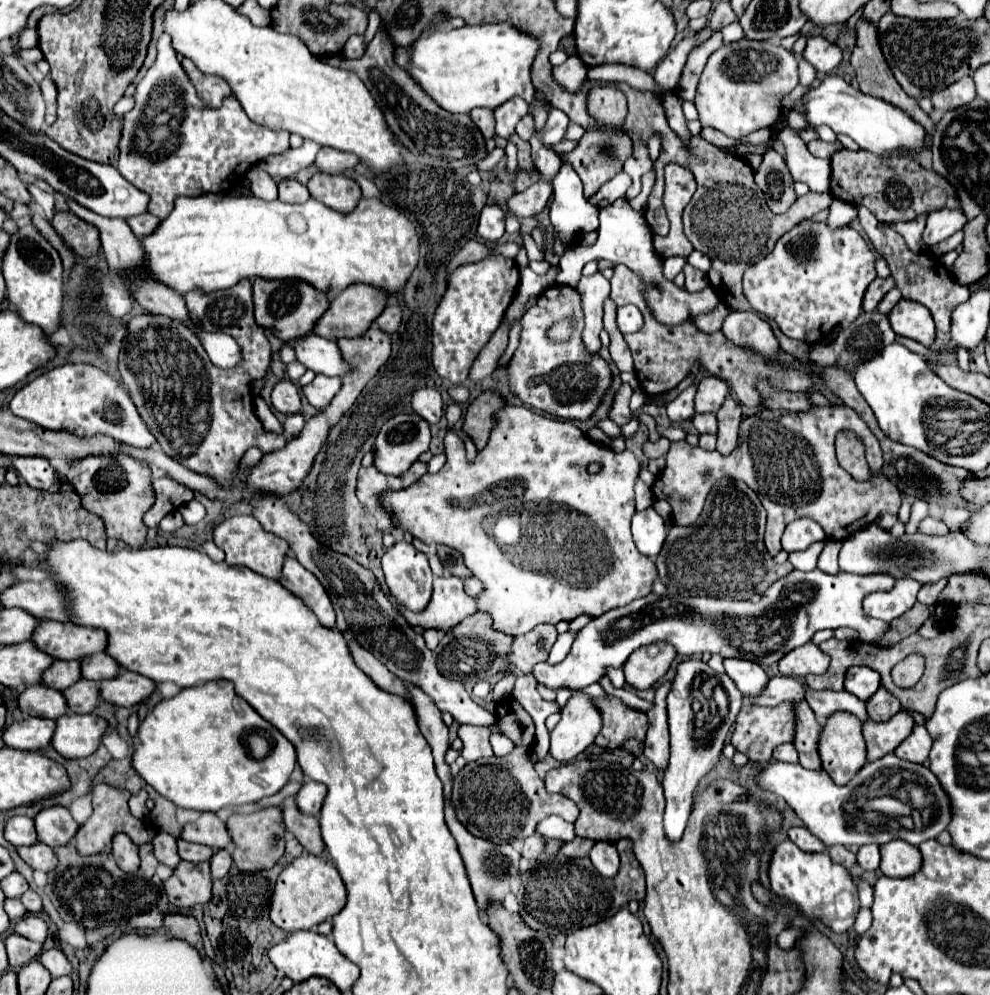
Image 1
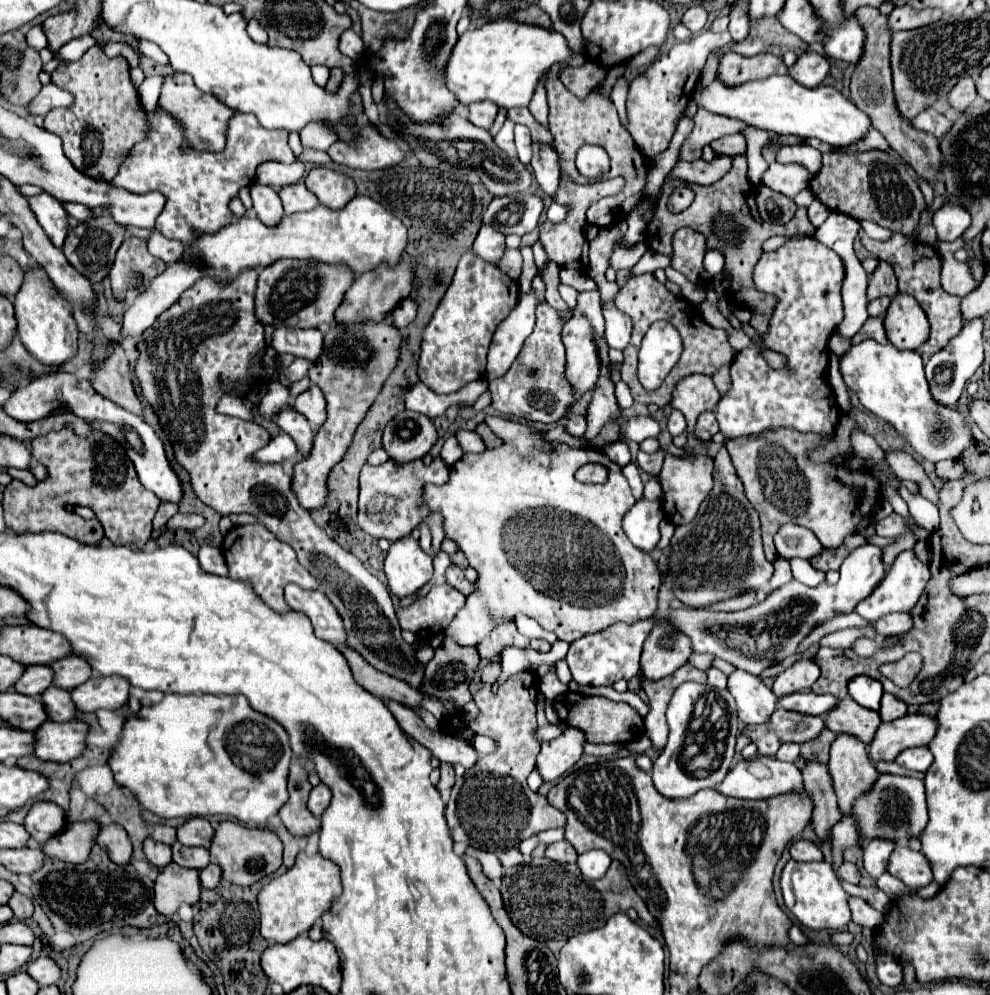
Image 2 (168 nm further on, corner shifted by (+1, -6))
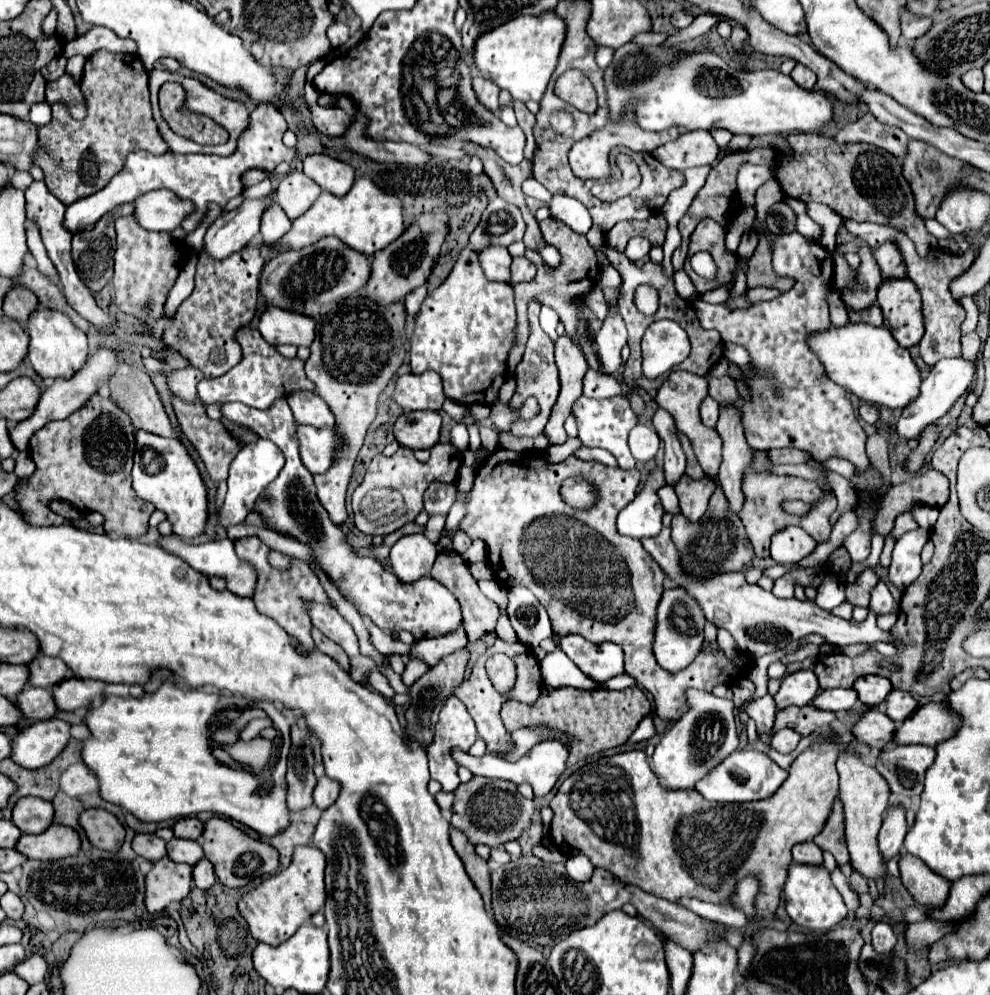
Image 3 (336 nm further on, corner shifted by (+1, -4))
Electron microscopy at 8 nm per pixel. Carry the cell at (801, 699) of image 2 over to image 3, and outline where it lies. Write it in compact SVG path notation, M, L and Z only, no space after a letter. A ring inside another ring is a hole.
M826 689L812 699L814 707L820 707L822 711L848 711L858 703L858 695L854 689Z

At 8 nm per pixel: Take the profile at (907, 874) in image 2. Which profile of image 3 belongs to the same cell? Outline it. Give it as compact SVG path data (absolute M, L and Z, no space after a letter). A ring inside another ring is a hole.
M906 851L900 853L900 879L916 903L926 903L926 907L938 907L946 901L950 883L936 875L922 859L916 855L908 855Z

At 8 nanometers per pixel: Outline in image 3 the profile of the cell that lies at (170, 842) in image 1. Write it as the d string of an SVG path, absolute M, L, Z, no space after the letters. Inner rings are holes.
M140 833L140 835L136 835L134 841L132 841L132 849L134 849L140 857L144 857L144 859L148 859L148 861L152 861L152 863L168 855L168 851L166 851L166 841L160 839L160 837L156 837L154 833Z

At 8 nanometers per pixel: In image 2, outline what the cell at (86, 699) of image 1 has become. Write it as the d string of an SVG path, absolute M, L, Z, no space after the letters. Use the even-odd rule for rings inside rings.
M50 687L50 689L46 689L46 691L40 695L40 699L42 699L44 711L46 711L46 715L48 715L48 721L64 723L64 721L72 721L72 719L74 719L76 707L72 705L70 691Z

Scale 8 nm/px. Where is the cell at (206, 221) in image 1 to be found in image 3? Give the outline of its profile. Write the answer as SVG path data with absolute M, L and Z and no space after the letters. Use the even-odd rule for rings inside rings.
M360 177L344 197L334 197L324 191L304 215L292 221L292 229L284 235L284 239L280 239L280 243L276 243L276 247L304 249L324 237L338 237L354 251L372 257L376 251L398 239L400 233L404 233L400 199L384 193L368 177Z

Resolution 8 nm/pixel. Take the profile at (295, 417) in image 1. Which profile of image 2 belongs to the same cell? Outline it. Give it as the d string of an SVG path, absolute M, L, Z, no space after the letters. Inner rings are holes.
M280 433L280 435L272 437L266 447L252 453L252 461L260 463L260 465L272 465L272 463L282 463L282 461L294 457L296 453L298 451L296 451L296 443L292 441L292 437L288 437L286 433Z

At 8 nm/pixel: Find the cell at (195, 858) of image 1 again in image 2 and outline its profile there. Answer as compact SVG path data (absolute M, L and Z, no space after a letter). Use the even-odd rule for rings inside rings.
M178 841L172 845L172 861L180 867L204 869L210 863L210 853L204 847L184 847Z

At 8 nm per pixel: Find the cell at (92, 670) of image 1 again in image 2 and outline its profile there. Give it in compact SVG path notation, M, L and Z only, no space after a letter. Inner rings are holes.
M62 657L48 665L54 671L52 685L60 689L74 689L76 685L82 685L90 677L90 667L80 657Z

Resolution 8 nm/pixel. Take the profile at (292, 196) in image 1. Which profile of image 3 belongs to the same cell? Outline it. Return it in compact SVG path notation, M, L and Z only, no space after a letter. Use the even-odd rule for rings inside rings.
M294 171L278 183L276 201L284 209L288 219L294 221L310 209L310 205L320 193L322 189L312 179L308 179L302 171Z

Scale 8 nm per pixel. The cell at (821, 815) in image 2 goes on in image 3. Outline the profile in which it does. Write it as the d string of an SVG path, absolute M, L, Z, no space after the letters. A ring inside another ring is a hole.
M836 799L832 807L832 815L828 815L828 821L824 829L814 837L814 843L822 851L830 851L834 859L842 865L850 861L848 849L846 849L846 839L844 839L844 817L842 817L842 803Z

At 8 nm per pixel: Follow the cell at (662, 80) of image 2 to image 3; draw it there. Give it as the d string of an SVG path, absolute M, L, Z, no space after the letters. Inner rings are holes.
M628 103L626 111L624 111L624 119L620 119L620 123L610 123L604 129L594 131L592 135L578 141L570 149L570 167L572 167L574 175L580 177L580 179L608 179L610 177L608 157L610 157L610 151L614 147L626 145L632 151L648 151L648 153L652 153L656 147L676 139L676 135L680 135L678 127L668 127L668 131L644 131L642 127L636 127L636 121L632 119L632 103Z

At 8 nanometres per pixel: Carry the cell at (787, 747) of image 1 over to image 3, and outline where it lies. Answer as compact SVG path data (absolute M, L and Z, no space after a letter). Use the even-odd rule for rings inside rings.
M782 729L772 737L770 747L774 747L776 751L786 755L786 753L792 753L796 749L798 741L800 741L800 735L794 729Z

